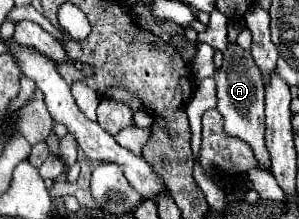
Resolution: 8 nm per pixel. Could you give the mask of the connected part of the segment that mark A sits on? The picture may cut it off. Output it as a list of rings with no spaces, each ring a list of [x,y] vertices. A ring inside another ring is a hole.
[[[228,43],[224,51],[224,63],[218,71],[214,71],[212,77],[218,87],[216,109],[224,117],[224,131],[246,141],[252,147],[256,159],[264,167],[270,167],[268,151],[264,147],[264,83],[260,79],[260,71],[256,71],[256,63],[252,63],[250,49],[242,49],[238,43]]]

